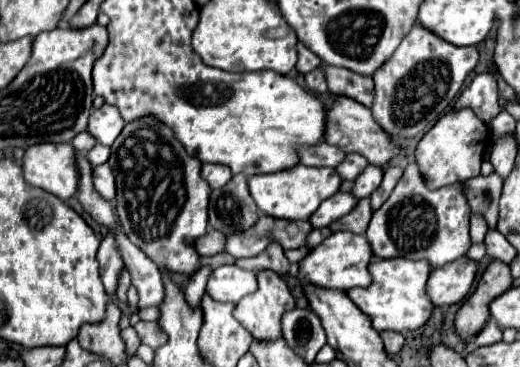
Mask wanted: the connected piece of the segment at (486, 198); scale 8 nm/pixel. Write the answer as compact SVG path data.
M496 173L488 175L488 177L478 175L464 183L464 191L466 191L472 213L482 213L488 221L488 227L496 227L502 179Z

